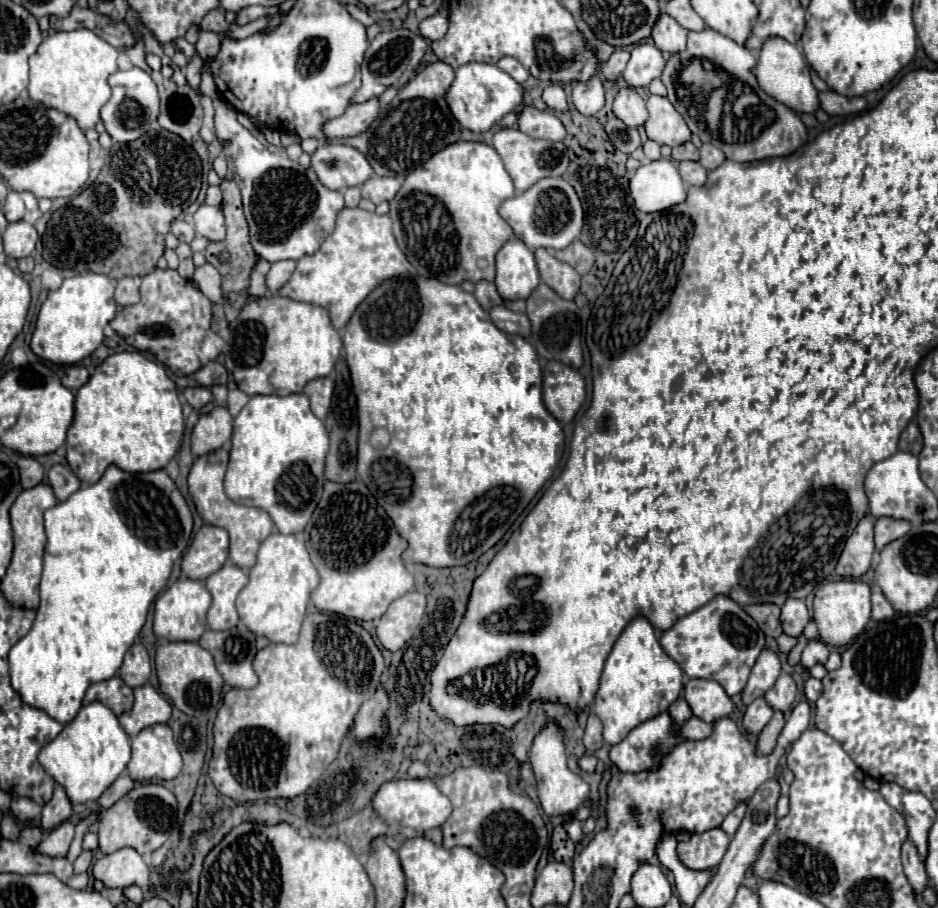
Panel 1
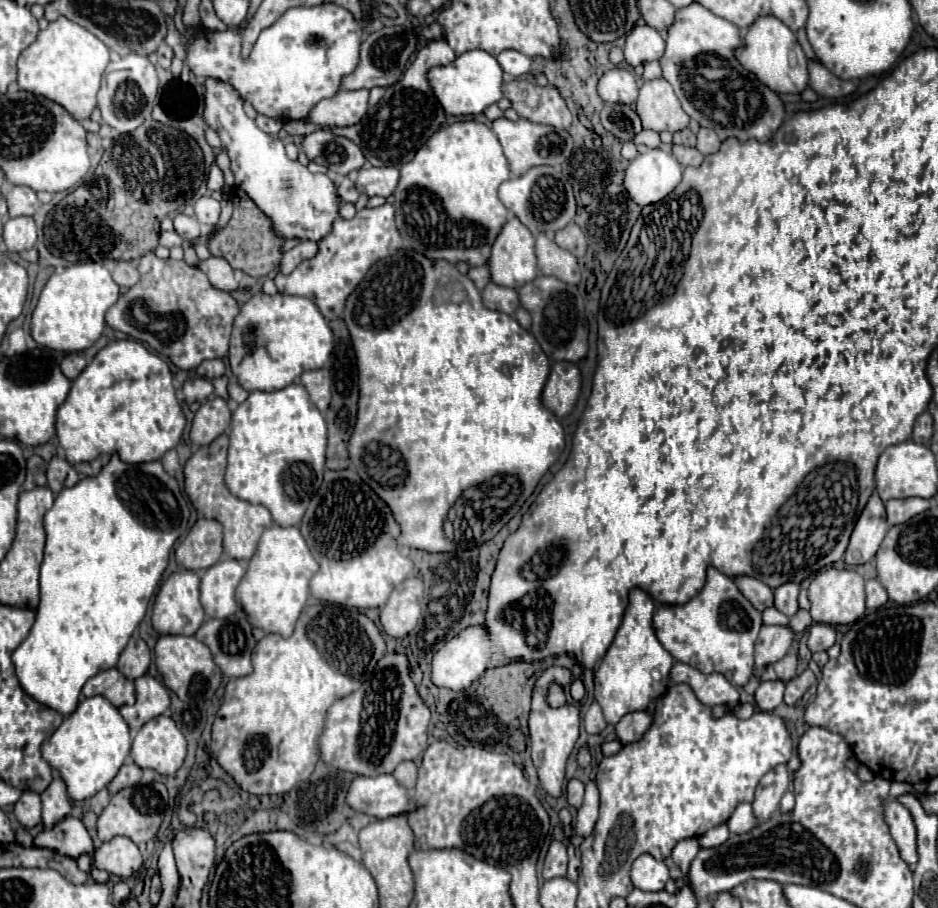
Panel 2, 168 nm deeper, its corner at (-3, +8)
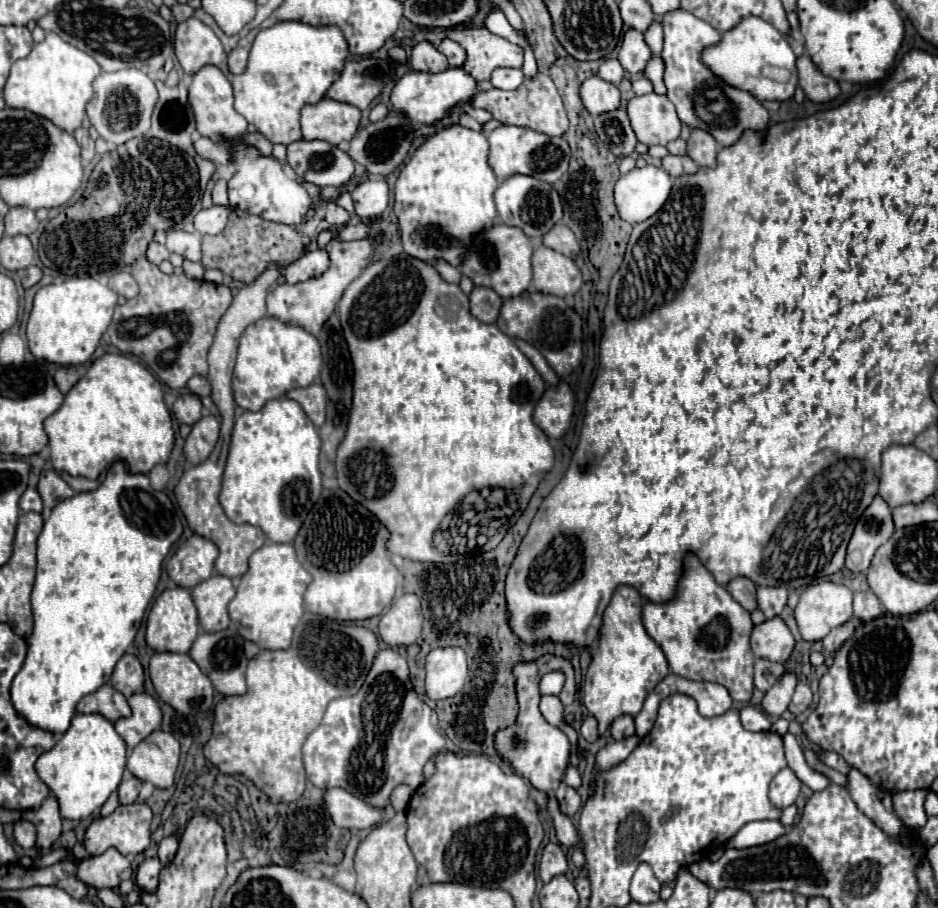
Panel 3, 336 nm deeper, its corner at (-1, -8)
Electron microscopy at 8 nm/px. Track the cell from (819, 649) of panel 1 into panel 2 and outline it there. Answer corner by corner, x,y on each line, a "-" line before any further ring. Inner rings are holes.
812,624
810,626
810,636
808,636
808,648
810,652
820,652
828,650
836,642
836,632
828,624

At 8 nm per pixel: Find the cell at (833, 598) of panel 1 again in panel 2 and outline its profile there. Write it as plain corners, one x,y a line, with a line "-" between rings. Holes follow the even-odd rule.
828,568
816,574
808,588
810,598
810,616
814,622
830,624
830,626
848,626
864,616
866,610
866,594
864,594
864,578
854,570
836,570

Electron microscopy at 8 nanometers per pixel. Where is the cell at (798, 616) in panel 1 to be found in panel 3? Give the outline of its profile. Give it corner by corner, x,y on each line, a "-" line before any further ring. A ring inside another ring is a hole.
756,586
756,600
758,608
764,612
766,618
778,616
782,608
786,606
788,590
786,588
774,588
774,586

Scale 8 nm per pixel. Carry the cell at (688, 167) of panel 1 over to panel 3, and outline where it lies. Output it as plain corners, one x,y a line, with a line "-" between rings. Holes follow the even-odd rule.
664,156
662,158
662,168
670,174
670,176
682,176
682,174
692,174
698,170
698,164
688,158
688,156

